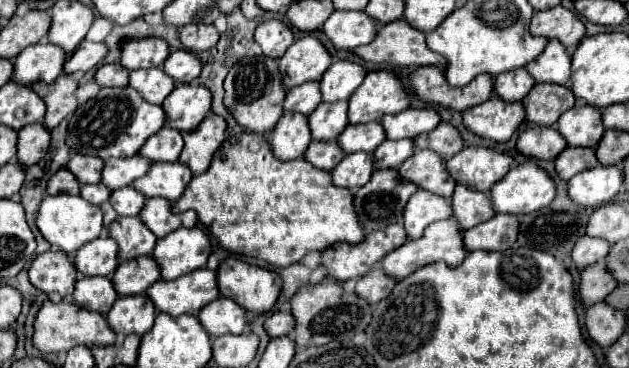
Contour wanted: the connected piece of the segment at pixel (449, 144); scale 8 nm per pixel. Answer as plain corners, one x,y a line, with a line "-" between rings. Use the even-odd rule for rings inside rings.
440,123
434,131
430,131
428,135
418,135
414,139
414,145
418,149
432,149
434,153
438,153
442,159
450,159
454,157
458,151
464,149
462,139
458,135
458,131
450,125
450,123

